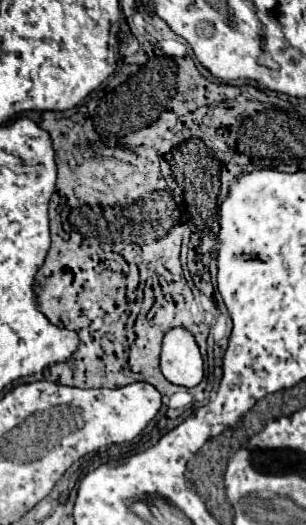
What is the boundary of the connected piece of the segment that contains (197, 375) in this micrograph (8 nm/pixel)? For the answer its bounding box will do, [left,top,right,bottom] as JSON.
[161,327,203,387]

